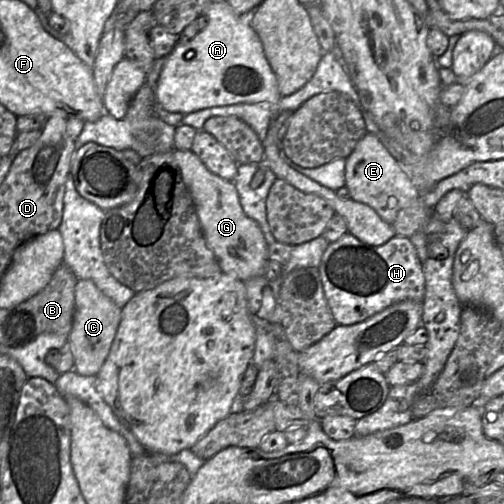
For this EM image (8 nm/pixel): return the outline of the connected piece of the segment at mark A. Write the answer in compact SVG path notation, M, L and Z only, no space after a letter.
M221 1L219 3L213 3L208 6L203 15L207 16L209 23L205 29L199 31L195 37L193 37L187 43L179 43L174 47L174 49L166 56L166 62L160 72L157 89L156 89L156 100L158 103L167 111L173 113L181 113L183 116L191 112L199 111L202 109L217 107L217 106L226 106L233 105L238 103L259 103L259 102L269 102L272 104L277 104L282 97L278 88L278 82L274 71L272 70L266 56L264 54L264 49L262 42L253 30L249 23L249 16L239 16L234 13L233 9L227 3L227 1Z

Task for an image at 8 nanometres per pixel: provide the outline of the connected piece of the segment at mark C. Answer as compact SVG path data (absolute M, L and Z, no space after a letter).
M78 280L75 310L68 342L74 357L74 370L82 376L96 376L103 366L121 322L122 309L104 295L91 280Z

